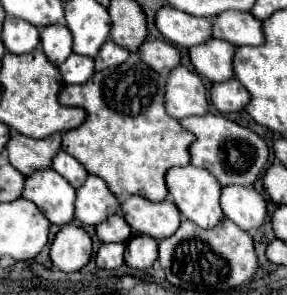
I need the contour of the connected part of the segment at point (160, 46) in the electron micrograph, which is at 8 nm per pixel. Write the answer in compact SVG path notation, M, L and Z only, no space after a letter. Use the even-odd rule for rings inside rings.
M147 40L143 42L137 54L149 68L153 68L159 74L169 74L181 62L179 50L165 40Z

